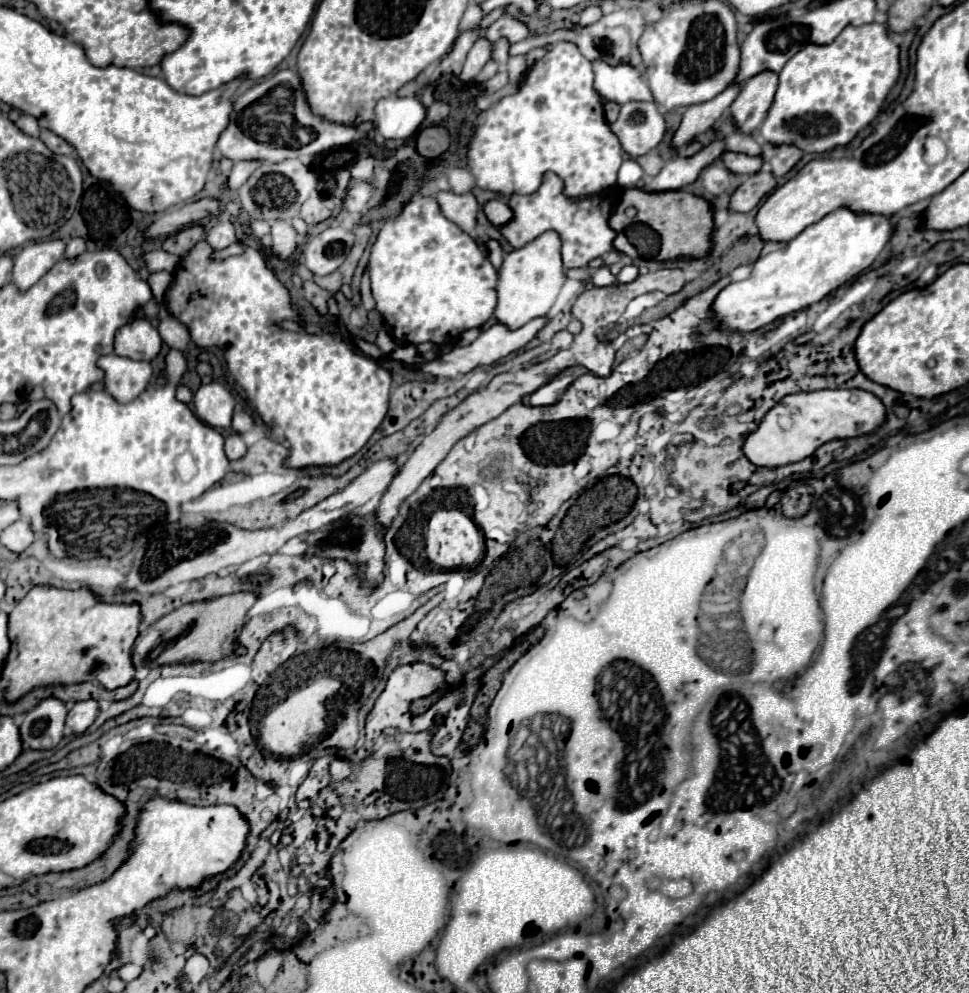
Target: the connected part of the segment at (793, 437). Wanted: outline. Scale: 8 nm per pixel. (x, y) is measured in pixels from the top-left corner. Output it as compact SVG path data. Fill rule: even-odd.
M816 390L796 392L784 396L772 410L766 412L756 432L752 432L742 452L756 466L776 468L804 460L814 454L816 448L834 438L854 438L874 432L886 416L886 408L874 394L866 390Z

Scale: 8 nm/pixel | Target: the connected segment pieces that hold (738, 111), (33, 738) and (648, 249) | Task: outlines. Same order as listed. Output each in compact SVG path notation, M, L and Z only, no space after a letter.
M762 72L742 86L742 92L730 106L732 122L742 134L754 134L760 128L774 102L776 86L778 74L774 72Z
M46 698L34 710L26 712L24 718L20 718L24 746L34 750L54 748L64 736L66 714L66 704L58 698Z
M624 188L620 190L620 200L610 216L608 224L612 226L634 226L636 230L630 232L630 242L636 246L640 258L644 260L672 260L680 256L700 258L710 252L710 234L712 234L712 210L704 198L698 198L690 192L682 190L668 190L668 192L646 192L640 188Z

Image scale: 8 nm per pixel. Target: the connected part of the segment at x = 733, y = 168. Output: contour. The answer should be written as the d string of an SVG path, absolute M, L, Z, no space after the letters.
M726 152L722 156L722 162L726 164L726 168L734 174L758 174L762 170L764 158L762 156L748 156L746 154L734 154L734 152Z

